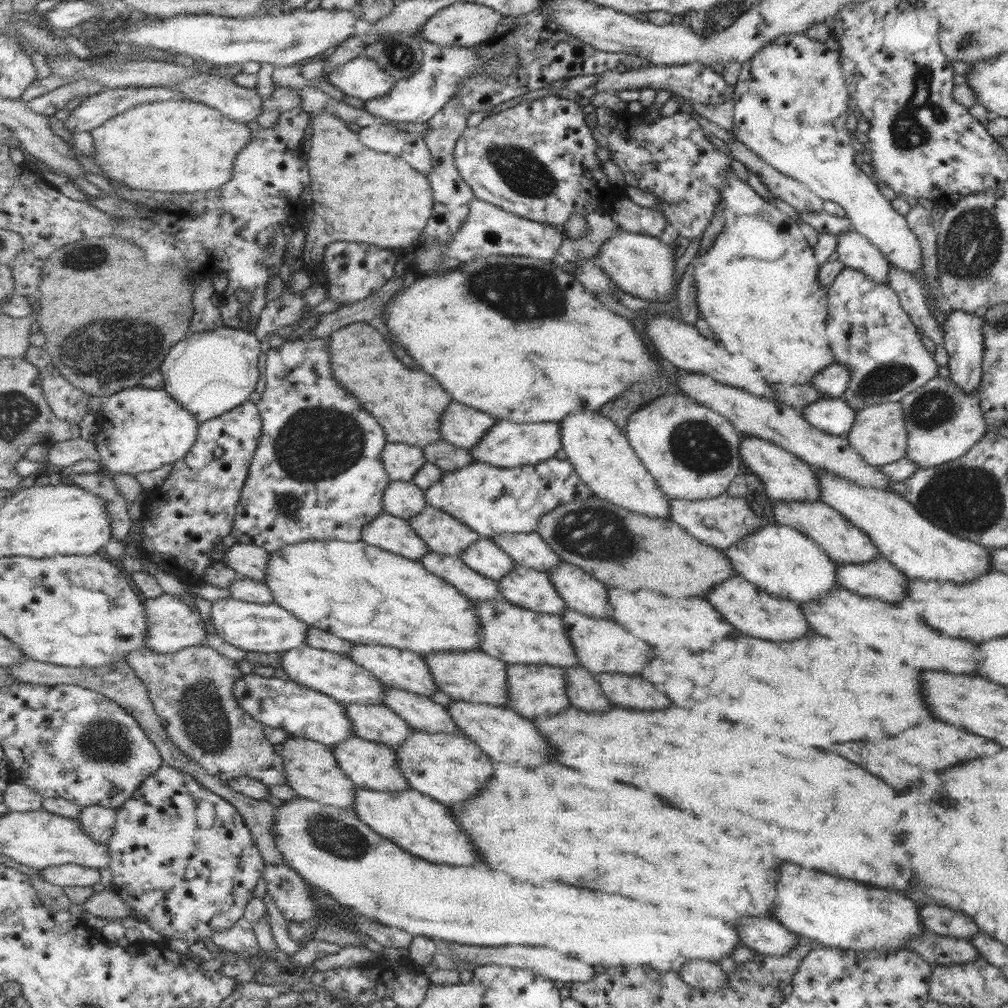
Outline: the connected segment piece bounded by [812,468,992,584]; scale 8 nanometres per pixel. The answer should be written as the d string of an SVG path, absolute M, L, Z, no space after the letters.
M812 468L819 479L820 500L865 533L895 569L910 580L931 580L967 584L991 572L990 549L967 539L957 538L926 520L915 508L895 493L857 486L841 476Z

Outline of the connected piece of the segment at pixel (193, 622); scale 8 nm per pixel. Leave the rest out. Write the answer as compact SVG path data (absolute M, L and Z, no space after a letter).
M165 593L159 597L147 599L145 609L150 621L150 638L145 648L149 647L157 653L171 654L190 646L201 645L207 641L207 635L212 632L211 629L206 629L207 624L203 622L201 612L198 609L193 610L177 595Z

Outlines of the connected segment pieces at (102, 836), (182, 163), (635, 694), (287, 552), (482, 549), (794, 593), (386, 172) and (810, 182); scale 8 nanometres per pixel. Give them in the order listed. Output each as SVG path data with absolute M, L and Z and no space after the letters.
M99 805L84 807L79 821L87 835L95 837L101 843L108 843L108 840L115 835L117 826L117 809Z
M191 100L145 102L113 116L92 130L97 153L91 159L108 178L131 189L157 192L201 192L225 186L235 174L235 159L253 140L255 131L247 123L223 115L219 109Z
M598 673L595 676L603 687L603 693L621 706L637 710L665 710L673 706L667 694L659 692L653 682L641 676L611 673Z
M313 540L283 546L278 554L272 554L265 583L273 590L274 602L279 606L293 612L311 627L345 640L412 650L424 656L463 650L481 651L484 626L475 601L447 579L427 570L421 562L392 554L365 541Z
M482 538L459 555L469 567L492 579L513 573L518 563L493 539Z
M766 523L755 533L747 534L741 538L731 548L721 549L722 554L728 556L728 560L735 569L736 576L741 576L747 581L754 583L768 595L775 595L782 599L787 599L798 604L807 604L823 598L827 592L833 588L838 588L837 577L835 577L836 563L832 562L824 555L824 550L815 544L807 535L801 534L789 526L779 526L772 523Z
M327 111L310 113L310 136L312 147L307 164L311 165L311 184L314 216L306 228L306 248L304 262L308 270L319 267L323 262L327 247L334 242L367 242L387 249L410 248L422 236L429 224L435 206L431 181L421 171L417 171L405 159L391 154L379 153L364 146L358 132L347 126L347 121Z
M787 33L775 38L771 43L741 63L733 103L733 126L731 133L751 153L769 166L775 167L793 180L822 198L837 203L853 224L853 231L864 236L884 257L890 266L895 266L911 276L918 276L922 271L923 259L917 237L909 230L905 217L897 214L891 203L858 166L858 157L851 147L851 140L846 129L847 99L849 92L845 87L837 52L831 52L823 43L807 38L803 33Z

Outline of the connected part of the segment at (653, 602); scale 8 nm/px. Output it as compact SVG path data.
M615 586L609 587L609 597L613 605L613 620L627 626L632 634L639 634L639 638L647 638L647 642L655 646L679 644L693 650L707 650L711 644L721 642L737 631L707 599L671 598L653 590L628 591Z

